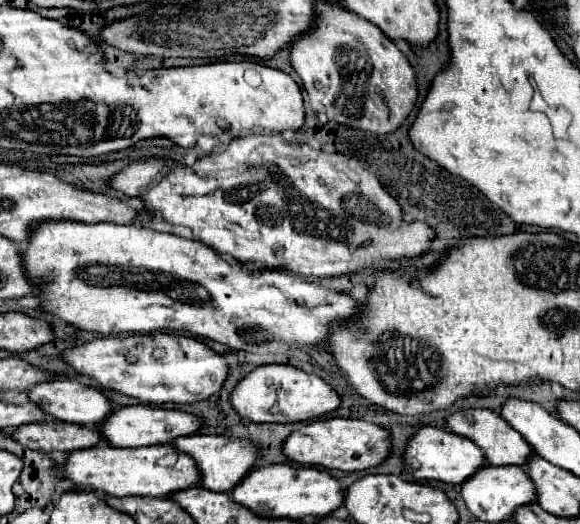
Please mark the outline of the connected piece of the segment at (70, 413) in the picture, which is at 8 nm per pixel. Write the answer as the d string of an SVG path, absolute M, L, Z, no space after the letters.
M67 378L33 386L33 390L29 390L29 398L33 398L33 402L37 402L37 406L41 406L41 410L49 412L53 418L61 422L83 424L83 426L99 426L105 418L111 416L111 408L113 408L113 402L99 388Z

